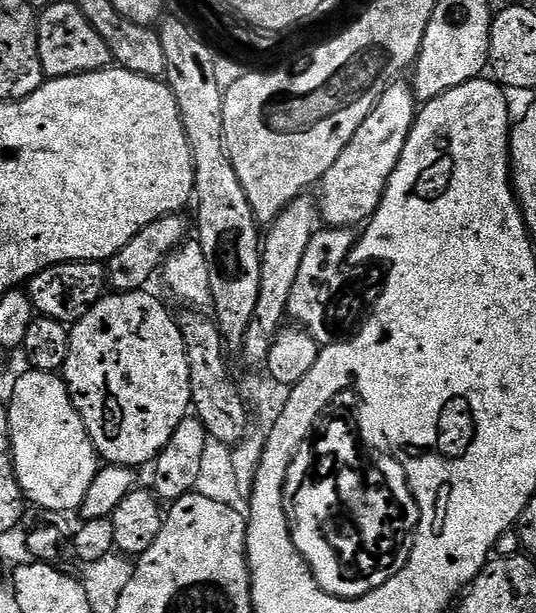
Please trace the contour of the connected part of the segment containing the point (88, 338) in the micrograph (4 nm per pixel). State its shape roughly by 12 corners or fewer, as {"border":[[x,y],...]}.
{"border":[[107,293],[64,378],[107,464],[153,464],[191,414],[177,318]]}

